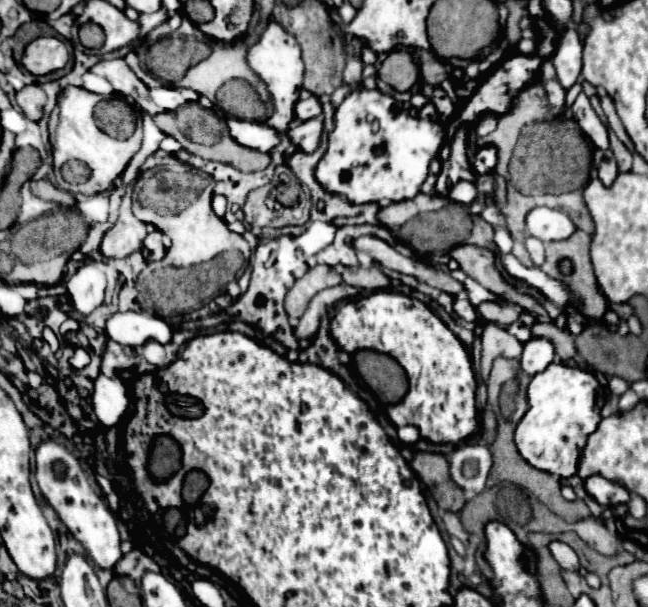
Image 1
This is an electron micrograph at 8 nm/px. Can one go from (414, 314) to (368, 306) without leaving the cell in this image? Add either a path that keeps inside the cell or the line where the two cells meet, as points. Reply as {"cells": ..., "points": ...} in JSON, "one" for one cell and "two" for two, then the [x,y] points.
{"cells":"one","points":[[395,317],[379,310]]}

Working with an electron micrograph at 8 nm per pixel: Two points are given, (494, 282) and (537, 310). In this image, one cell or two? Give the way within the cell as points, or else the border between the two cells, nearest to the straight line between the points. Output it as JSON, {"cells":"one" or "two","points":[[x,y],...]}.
{"cells":"one","points":[[515,297]]}

